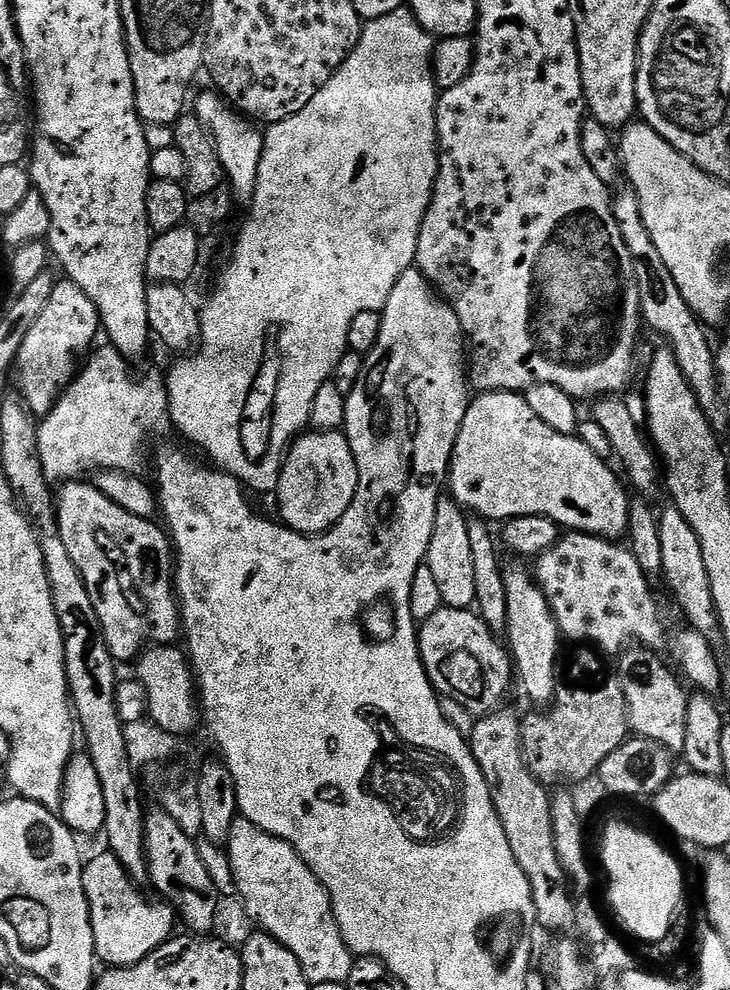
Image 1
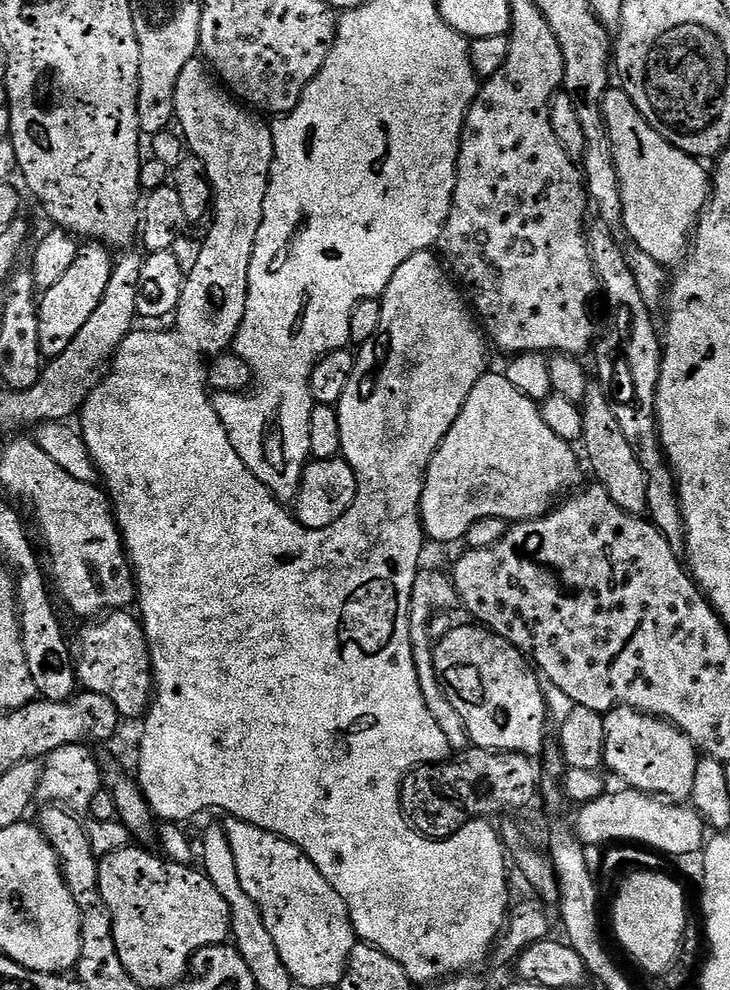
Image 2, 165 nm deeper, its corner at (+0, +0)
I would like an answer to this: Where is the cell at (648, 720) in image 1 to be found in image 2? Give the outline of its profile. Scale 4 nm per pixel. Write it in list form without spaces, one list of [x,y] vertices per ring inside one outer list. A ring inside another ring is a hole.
[[[621,706],[603,713],[604,718],[604,762],[603,767],[613,772],[620,780],[625,780],[629,789],[646,792],[649,796],[667,798],[672,802],[684,802],[694,790],[694,774],[698,771],[701,757],[691,738],[679,728],[660,719],[659,716],[646,716],[635,708]]]

